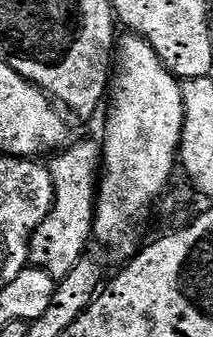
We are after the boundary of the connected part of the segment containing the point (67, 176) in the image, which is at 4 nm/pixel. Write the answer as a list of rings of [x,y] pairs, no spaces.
[[[73,146],[70,150],[64,150],[56,155],[58,158],[54,160],[53,168],[51,166],[53,208],[43,220],[43,224],[37,227],[27,250],[28,261],[33,261],[30,263],[36,269],[44,271],[54,280],[65,278],[82,259],[81,249],[87,242],[87,236],[83,232],[85,190],[95,190],[95,186],[85,186],[85,178],[89,178],[89,170],[97,172],[99,168],[98,151],[96,154],[85,146]]]

